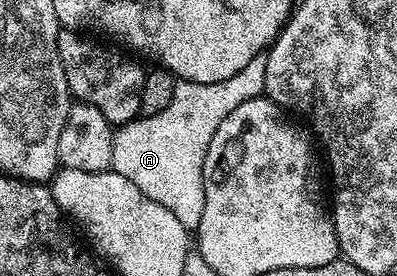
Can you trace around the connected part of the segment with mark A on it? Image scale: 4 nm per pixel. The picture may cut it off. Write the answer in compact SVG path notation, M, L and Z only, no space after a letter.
M263 55L253 58L225 81L199 84L180 80L174 86L174 98L170 98L166 110L153 116L140 116L115 129L111 171L122 174L122 178L130 178L146 198L158 202L158 206L166 206L184 228L199 228L204 205L204 159L210 138L214 138L214 130L222 126L222 118L226 118L230 110L242 106L242 102L250 102L250 98L264 95L265 82Z

